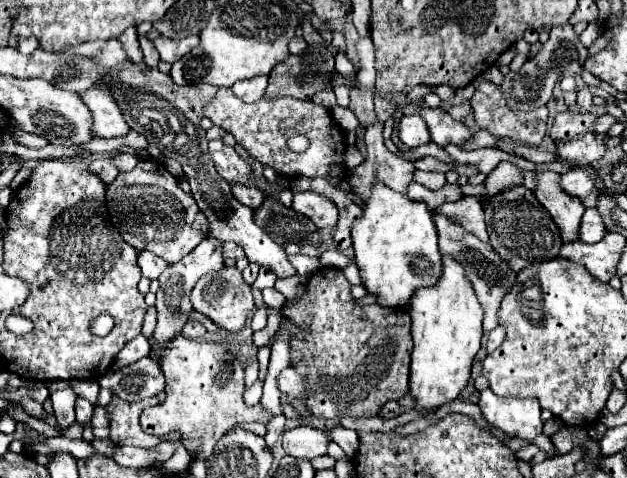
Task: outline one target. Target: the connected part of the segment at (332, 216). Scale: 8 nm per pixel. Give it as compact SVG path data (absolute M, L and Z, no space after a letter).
M310 189L294 191L292 209L310 217L318 227L334 227L338 221L336 205L328 197L320 193L312 193Z

